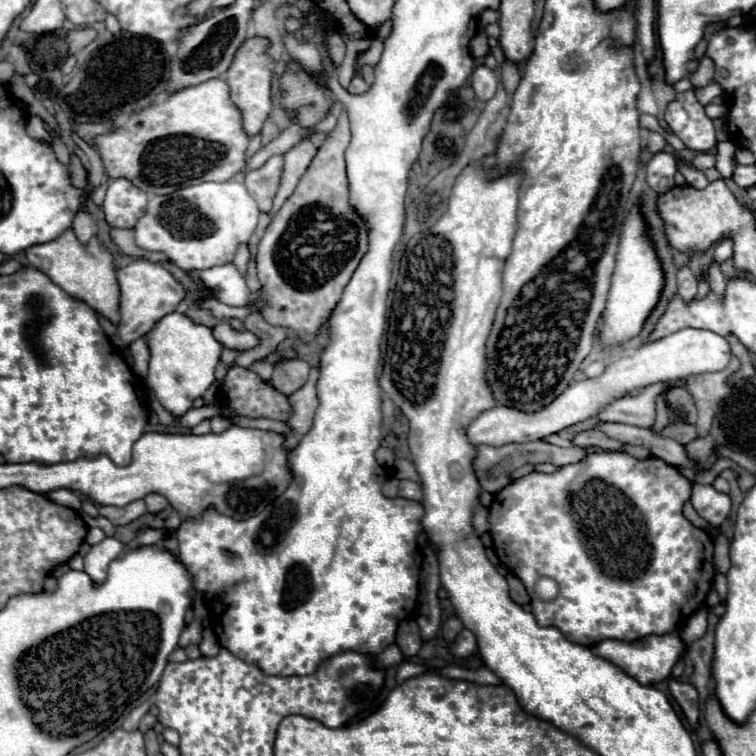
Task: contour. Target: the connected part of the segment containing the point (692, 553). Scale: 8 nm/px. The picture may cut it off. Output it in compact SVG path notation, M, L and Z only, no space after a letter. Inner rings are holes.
M606 451L604 453L592 453L586 459L582 459L578 463L572 463L572 465L566 465L566 467L560 467L554 473L532 471L526 477L520 477L516 481L512 481L510 485L506 485L502 491L498 491L494 495L494 499L492 499L492 505L490 505L490 523L492 523L490 533L496 539L494 543L496 543L496 553L498 553L500 561L514 575L518 575L522 579L522 583L526 585L526 591L532 597L532 613L534 613L538 625L542 625L542 627L558 627L560 633L568 641L574 641L574 643L586 645L586 647L592 647L592 645L596 645L598 641L604 641L604 639L634 641L634 639L646 637L646 635L666 635L666 633L672 633L672 629L680 627L684 617L688 619L688 615L696 613L704 605L706 595L708 595L708 591L712 587L714 573L716 573L714 557L712 557L714 545L712 545L710 535L706 531L702 531L702 529L696 529L682 515L682 505L684 505L684 501L690 499L690 491L692 491L692 483L688 479L684 479L676 471L676 467L666 465L662 459L648 457L648 459L642 461L642 459L636 459L636 457L626 455L626 453L606 453ZM538 577L552 577L558 583L560 591L558 591L556 599L546 603L546 601L536 597L534 583L538 581Z

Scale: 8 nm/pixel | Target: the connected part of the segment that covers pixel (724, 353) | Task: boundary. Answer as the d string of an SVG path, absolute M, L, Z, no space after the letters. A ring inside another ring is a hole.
M686 327L676 333L670 333L664 339L638 347L632 355L624 355L608 363L606 371L600 377L570 383L550 405L546 405L546 409L538 409L538 413L522 413L506 405L498 405L490 411L484 411L478 419L470 423L468 439L474 445L492 445L492 447L506 445L506 443L536 441L546 435L558 433L574 423L580 423L598 415L606 405L630 395L634 389L642 389L660 381L686 379L694 373L722 371L726 369L730 359L732 359L732 351L726 337L706 329Z

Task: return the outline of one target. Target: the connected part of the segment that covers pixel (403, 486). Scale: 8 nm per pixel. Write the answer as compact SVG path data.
M404 479L404 481L400 481L400 497L412 499L412 501L422 501L422 491L420 491L418 483Z

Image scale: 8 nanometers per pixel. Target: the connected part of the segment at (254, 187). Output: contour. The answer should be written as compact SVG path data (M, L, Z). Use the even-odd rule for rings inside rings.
M272 155L262 167L244 173L244 185L248 187L248 193L256 199L262 211L272 209L272 199L278 191L278 183L282 177L282 161L284 155Z

